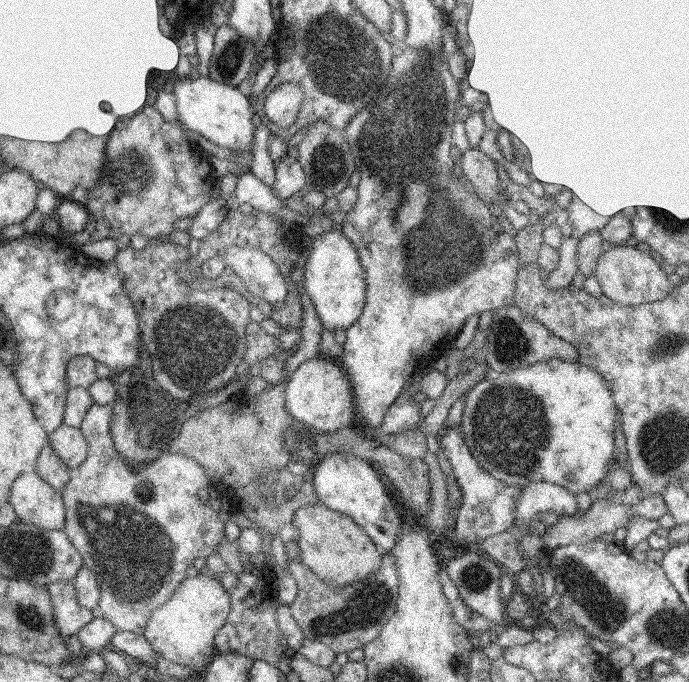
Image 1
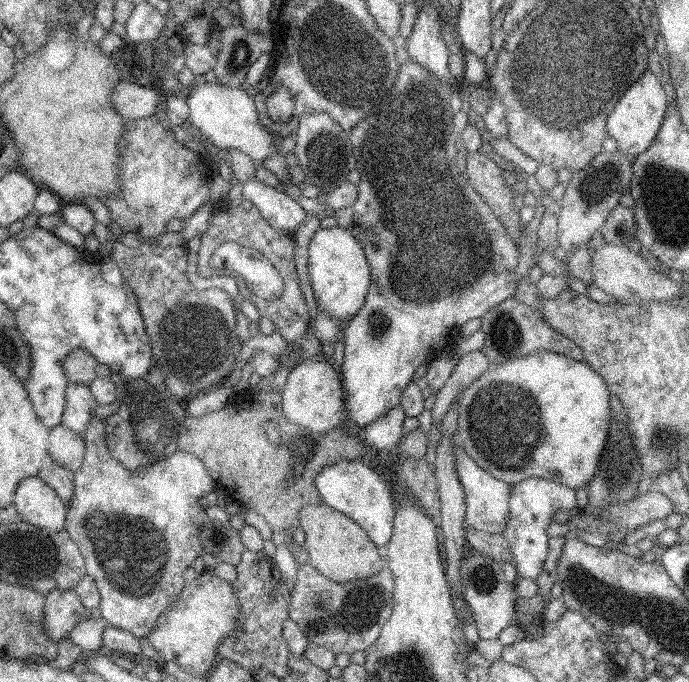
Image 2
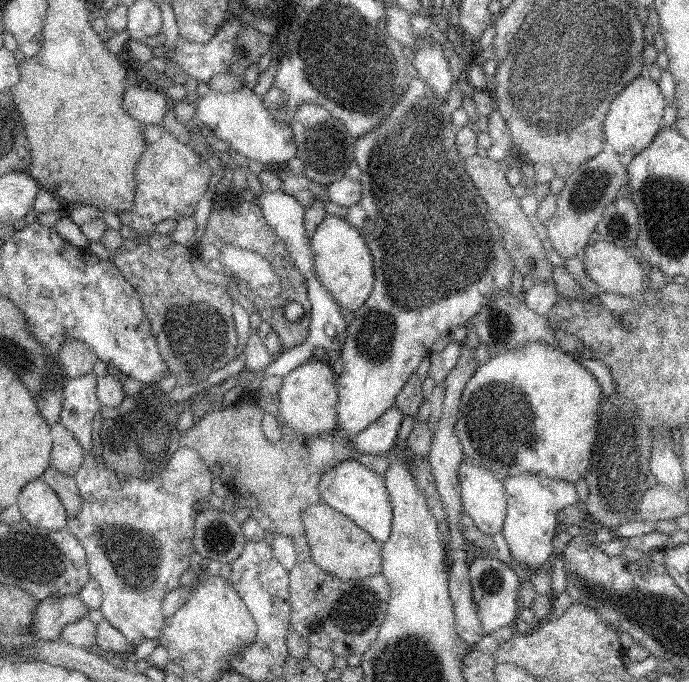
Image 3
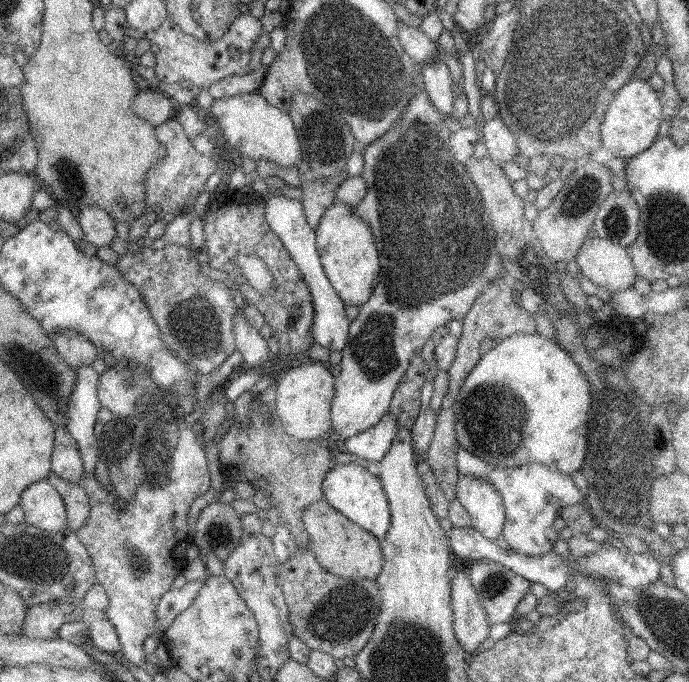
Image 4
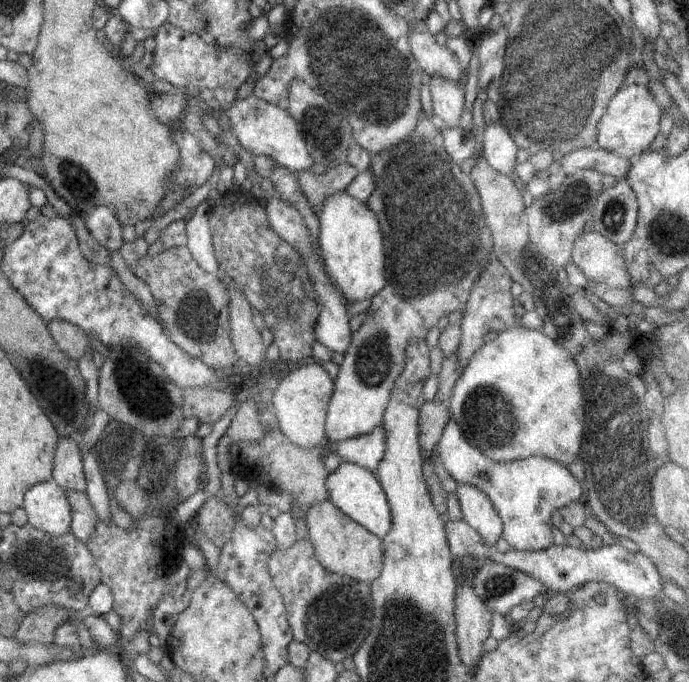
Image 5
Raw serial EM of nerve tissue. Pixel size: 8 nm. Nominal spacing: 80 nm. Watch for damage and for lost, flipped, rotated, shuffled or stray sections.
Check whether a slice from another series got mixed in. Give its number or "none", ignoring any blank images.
none

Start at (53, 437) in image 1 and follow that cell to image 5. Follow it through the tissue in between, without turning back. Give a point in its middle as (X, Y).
(68, 473)

